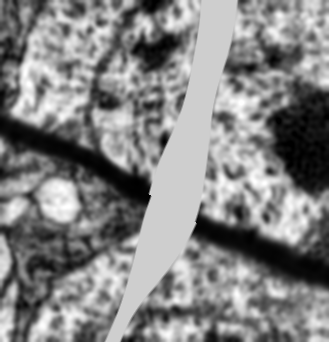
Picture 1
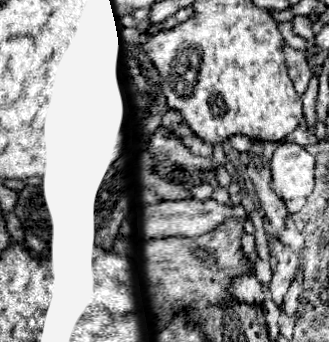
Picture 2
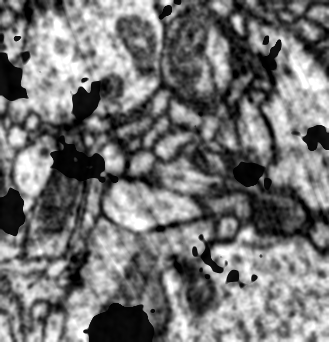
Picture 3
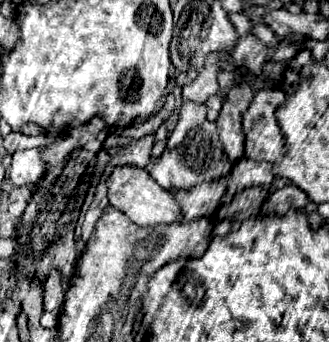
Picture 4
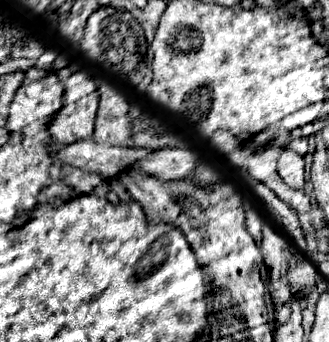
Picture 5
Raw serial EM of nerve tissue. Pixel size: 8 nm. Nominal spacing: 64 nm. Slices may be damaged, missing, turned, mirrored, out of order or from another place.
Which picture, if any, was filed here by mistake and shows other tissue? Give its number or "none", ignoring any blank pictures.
1

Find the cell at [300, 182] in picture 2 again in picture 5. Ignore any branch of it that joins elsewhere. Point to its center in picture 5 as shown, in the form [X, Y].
[290, 167]

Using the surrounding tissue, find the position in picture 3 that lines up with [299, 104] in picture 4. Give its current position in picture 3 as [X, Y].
[289, 104]

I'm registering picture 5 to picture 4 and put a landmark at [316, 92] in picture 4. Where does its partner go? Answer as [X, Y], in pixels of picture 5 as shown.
[45, 75]

